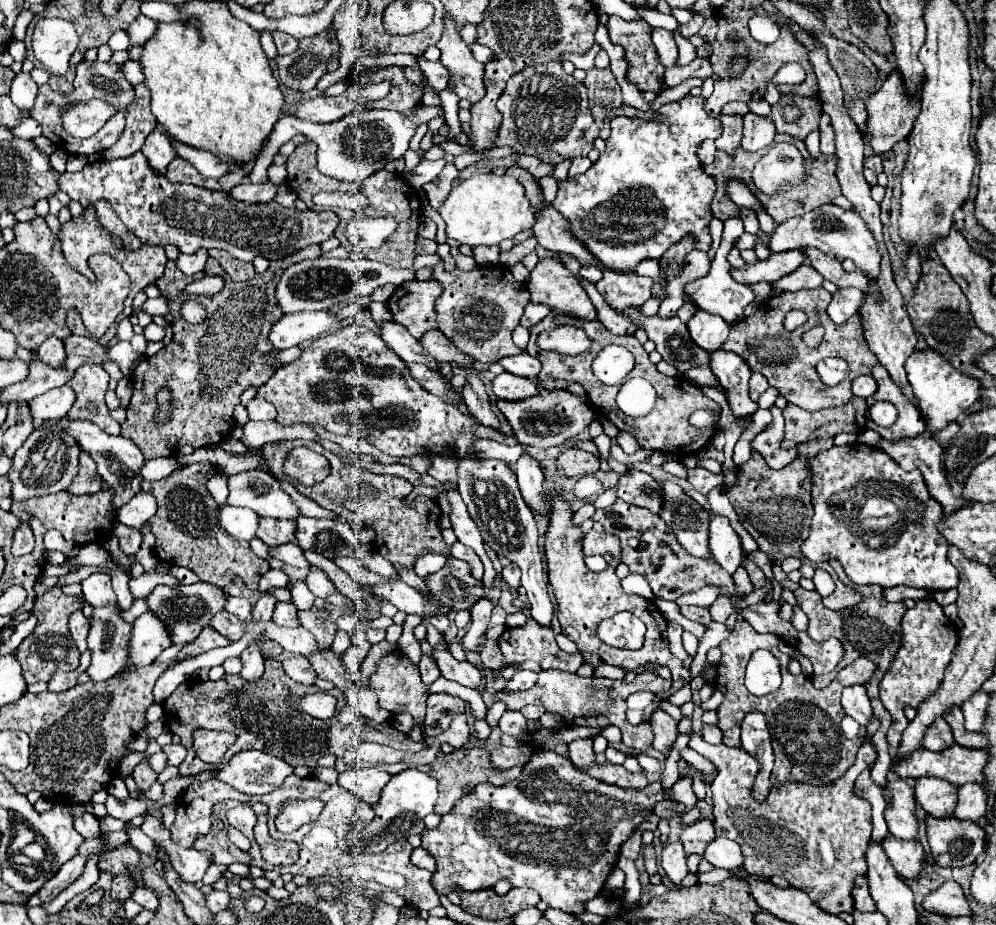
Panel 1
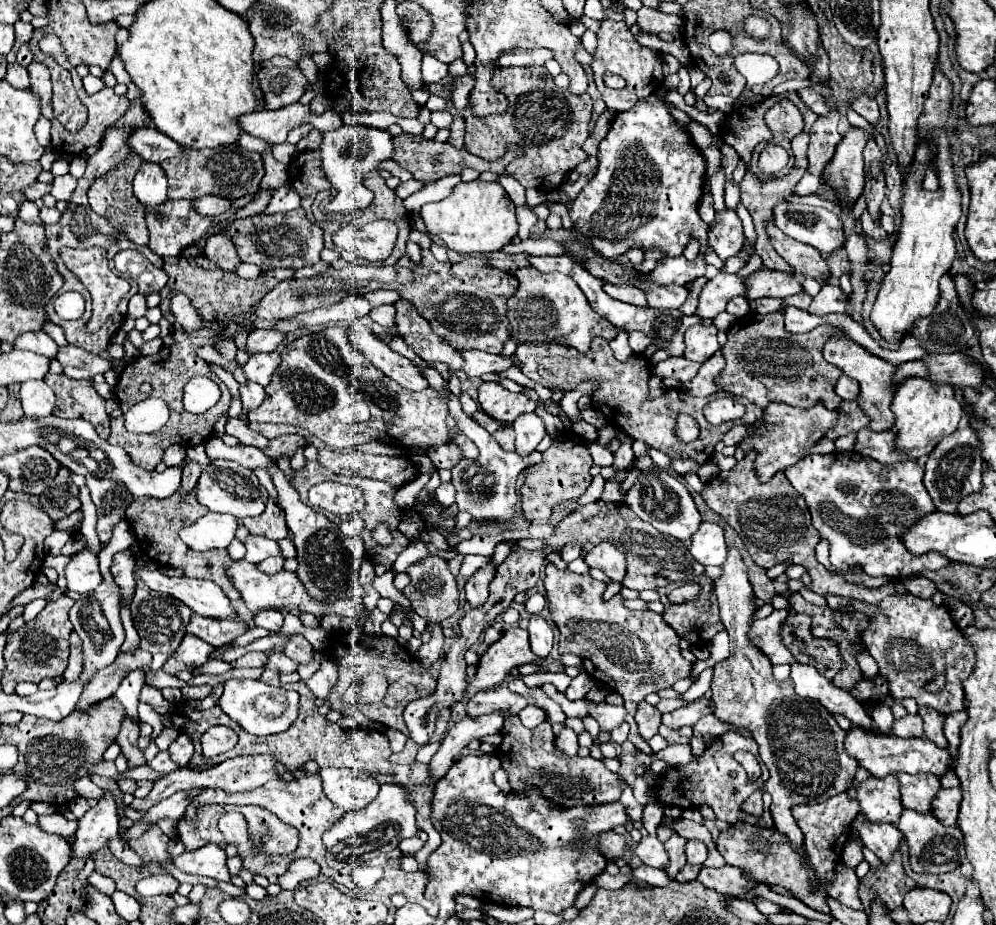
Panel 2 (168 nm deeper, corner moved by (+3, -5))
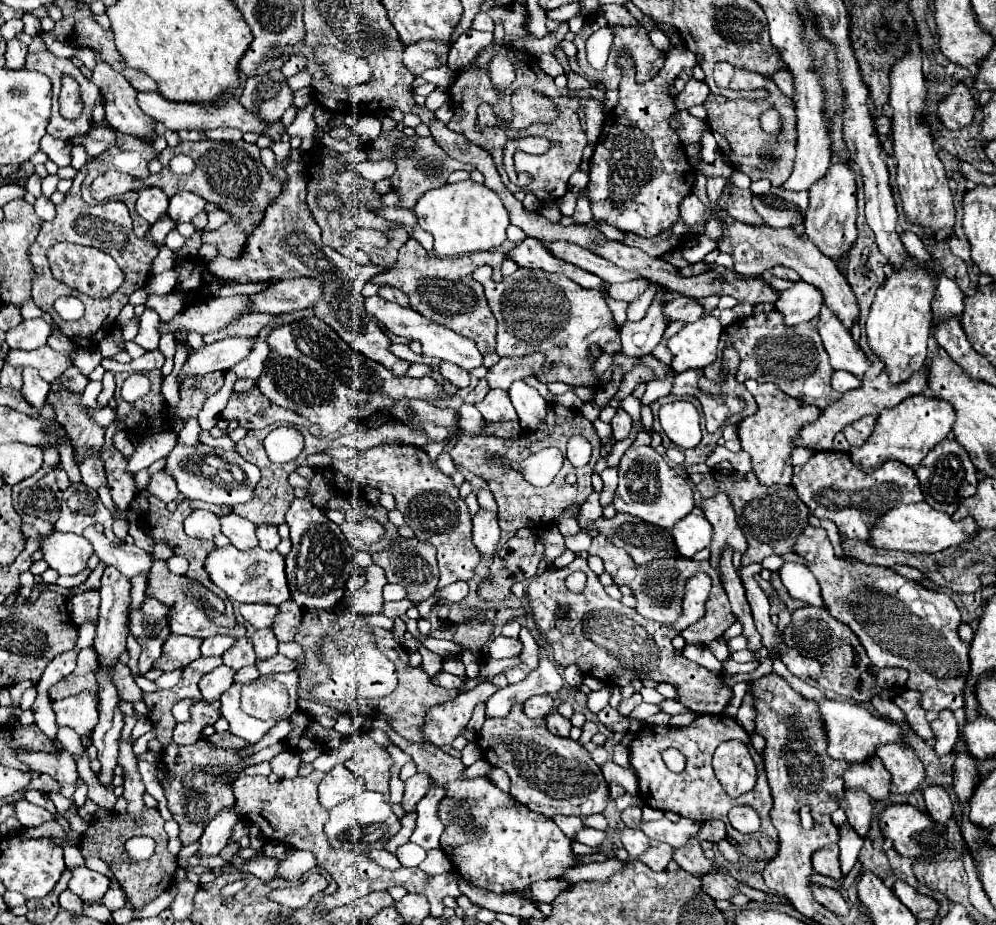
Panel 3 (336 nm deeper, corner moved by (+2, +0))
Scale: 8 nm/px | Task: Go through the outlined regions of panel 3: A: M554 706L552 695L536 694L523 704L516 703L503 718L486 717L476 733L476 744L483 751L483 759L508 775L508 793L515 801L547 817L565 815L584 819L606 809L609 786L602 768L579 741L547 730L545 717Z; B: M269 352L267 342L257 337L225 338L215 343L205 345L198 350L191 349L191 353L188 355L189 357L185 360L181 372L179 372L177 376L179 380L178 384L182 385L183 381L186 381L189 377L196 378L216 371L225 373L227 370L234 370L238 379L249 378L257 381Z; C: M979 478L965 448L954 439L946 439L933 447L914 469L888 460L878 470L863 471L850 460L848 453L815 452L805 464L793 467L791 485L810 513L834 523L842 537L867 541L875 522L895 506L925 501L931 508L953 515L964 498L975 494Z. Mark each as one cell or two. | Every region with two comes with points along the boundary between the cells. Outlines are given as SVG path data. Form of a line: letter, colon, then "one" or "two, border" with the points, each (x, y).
A: two, border (523, 704), (522, 710), (528, 717), (544, 717)
B: two, border (254, 337), (253, 345), (249, 352), (232, 369)
C: two, border (914, 469), (914, 476), (924, 500)

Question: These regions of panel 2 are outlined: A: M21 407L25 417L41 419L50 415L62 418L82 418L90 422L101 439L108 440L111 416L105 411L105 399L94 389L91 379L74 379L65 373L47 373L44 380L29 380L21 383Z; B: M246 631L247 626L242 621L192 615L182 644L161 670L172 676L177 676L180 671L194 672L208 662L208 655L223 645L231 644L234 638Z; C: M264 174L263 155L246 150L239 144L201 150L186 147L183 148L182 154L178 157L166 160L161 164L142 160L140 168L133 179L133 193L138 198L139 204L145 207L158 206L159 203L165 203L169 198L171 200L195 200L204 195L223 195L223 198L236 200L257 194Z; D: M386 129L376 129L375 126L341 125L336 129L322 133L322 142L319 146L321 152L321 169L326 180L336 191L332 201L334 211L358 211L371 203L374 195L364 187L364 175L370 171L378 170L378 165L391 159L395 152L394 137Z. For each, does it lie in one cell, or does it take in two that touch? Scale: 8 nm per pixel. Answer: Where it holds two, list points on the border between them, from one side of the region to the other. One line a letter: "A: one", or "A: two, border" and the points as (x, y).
A: two, border (42, 380), (53, 391), (55, 398), (52, 409), (53, 413)
B: two, border (187, 634), (194, 634), (217, 649)
C: two, border (161, 163), (166, 176), (169, 197)
D: one

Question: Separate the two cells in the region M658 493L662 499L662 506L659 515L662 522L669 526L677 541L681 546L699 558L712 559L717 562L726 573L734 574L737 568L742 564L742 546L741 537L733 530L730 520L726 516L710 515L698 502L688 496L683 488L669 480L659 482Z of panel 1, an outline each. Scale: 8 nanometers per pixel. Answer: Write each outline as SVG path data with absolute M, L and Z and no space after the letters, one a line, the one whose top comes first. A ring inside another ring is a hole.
M664 480L659 483L658 493L662 499L659 518L669 526L689 554L710 559L708 541L712 515L688 496L677 482Z
M712 515L709 523L710 557L726 573L734 574L742 564L741 537L733 530L726 516Z

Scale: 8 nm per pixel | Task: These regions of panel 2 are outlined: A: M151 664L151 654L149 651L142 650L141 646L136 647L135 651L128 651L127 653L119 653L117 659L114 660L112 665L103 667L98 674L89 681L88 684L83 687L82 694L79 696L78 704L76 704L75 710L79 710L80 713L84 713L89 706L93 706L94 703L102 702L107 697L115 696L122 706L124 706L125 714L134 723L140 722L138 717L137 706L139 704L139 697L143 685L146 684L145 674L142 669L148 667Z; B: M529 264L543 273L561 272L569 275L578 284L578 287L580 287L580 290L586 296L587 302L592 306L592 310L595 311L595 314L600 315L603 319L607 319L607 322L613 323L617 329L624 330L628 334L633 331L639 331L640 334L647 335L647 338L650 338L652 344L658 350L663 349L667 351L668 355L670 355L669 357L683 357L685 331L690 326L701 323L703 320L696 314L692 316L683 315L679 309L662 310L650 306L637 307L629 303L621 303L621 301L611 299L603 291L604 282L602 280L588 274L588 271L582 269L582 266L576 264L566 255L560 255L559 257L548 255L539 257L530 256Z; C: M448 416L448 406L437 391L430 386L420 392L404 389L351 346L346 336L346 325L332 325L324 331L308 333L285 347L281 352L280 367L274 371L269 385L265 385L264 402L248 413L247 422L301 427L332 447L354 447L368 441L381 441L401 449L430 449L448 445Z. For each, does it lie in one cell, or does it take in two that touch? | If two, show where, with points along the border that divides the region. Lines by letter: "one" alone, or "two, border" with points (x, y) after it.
A: two, border (141, 669), (135, 668), (132, 670), (117, 686), (114, 695)
B: one
C: one

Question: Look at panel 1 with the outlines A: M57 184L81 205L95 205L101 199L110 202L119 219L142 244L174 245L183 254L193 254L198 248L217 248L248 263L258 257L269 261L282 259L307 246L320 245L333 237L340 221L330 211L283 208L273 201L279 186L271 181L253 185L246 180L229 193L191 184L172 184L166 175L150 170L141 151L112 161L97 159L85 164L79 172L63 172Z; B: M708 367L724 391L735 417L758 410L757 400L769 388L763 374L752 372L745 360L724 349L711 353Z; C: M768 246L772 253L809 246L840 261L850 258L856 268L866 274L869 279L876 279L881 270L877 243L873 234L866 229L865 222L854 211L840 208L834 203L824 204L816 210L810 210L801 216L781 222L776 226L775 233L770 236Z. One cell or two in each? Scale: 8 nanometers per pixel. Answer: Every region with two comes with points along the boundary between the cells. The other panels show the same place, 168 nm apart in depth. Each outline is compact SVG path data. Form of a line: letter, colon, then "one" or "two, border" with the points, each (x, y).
A: two, border (227, 194), (234, 200), (246, 202), (272, 201)
B: two, border (752, 372), (747, 382), (747, 393), (748, 397), (756, 403)
C: one

